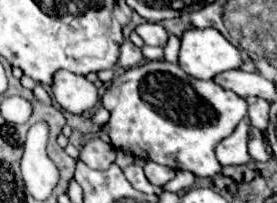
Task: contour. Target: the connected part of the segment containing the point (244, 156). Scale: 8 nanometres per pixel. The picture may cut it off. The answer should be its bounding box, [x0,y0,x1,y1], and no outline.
[217,120,253,166]

